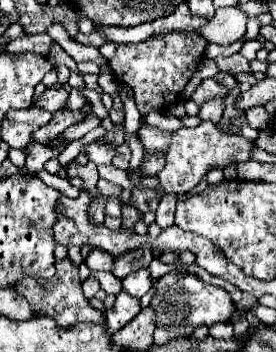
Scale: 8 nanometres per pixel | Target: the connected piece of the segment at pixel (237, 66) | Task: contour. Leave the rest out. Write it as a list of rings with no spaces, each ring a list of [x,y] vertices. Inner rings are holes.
[[[231,55],[231,57],[217,57],[215,59],[219,71],[225,71],[225,73],[231,73],[231,75],[237,75],[237,73],[251,73],[251,65],[249,61],[243,57],[243,55]]]

